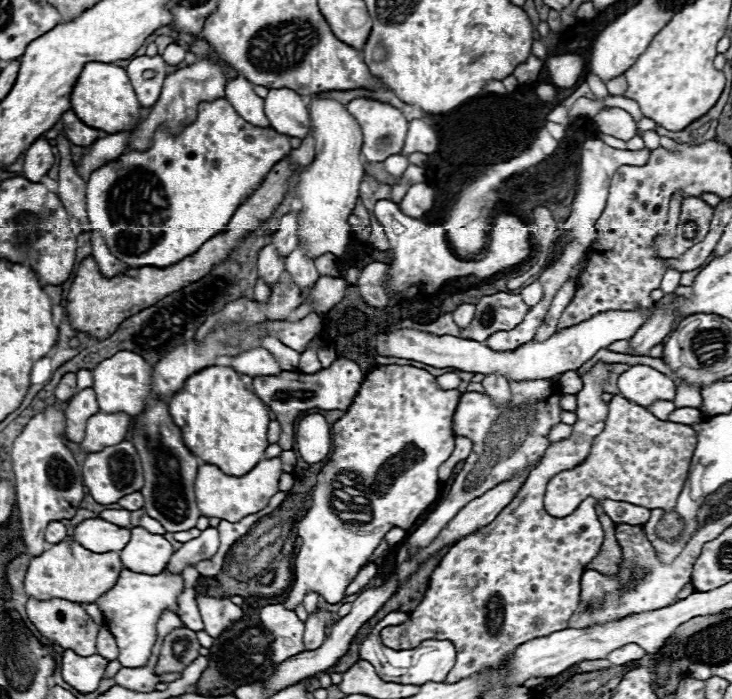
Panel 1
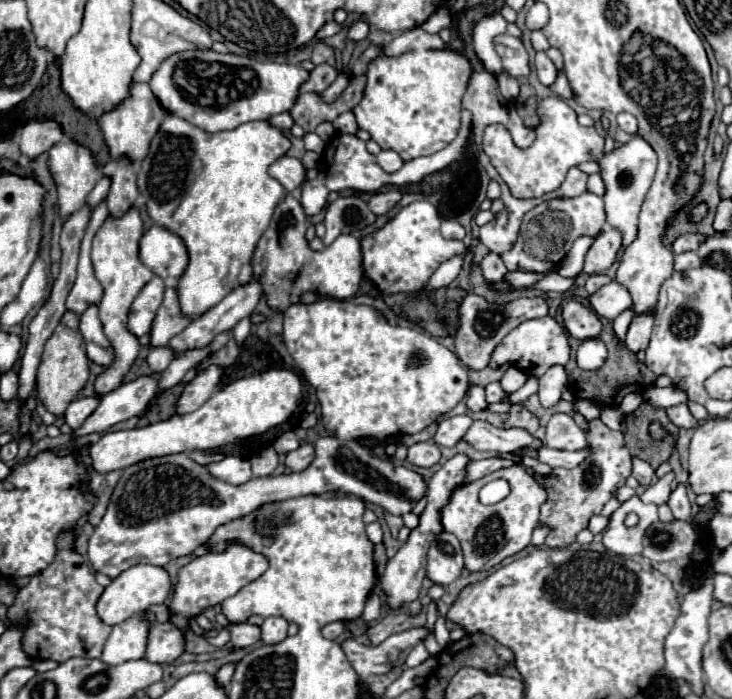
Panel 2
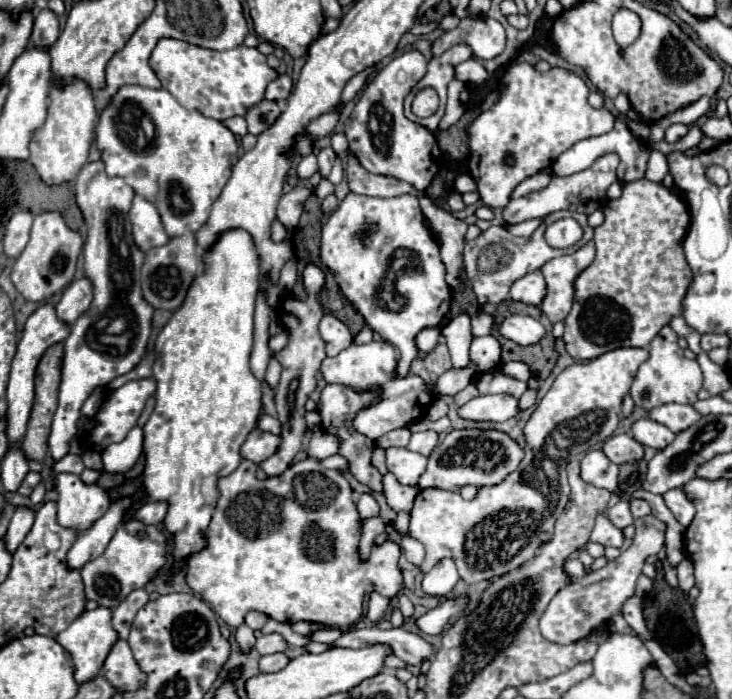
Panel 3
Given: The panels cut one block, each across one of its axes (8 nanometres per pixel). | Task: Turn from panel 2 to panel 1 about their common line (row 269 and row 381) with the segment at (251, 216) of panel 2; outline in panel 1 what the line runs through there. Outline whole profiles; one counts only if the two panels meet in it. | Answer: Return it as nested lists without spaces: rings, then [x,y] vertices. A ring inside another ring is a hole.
[[[210,366],[192,374],[184,388],[170,398],[168,406],[190,452],[204,462],[218,466],[228,476],[244,476],[264,458],[268,446],[266,428],[270,422],[268,408],[242,384],[240,374],[232,368]]]

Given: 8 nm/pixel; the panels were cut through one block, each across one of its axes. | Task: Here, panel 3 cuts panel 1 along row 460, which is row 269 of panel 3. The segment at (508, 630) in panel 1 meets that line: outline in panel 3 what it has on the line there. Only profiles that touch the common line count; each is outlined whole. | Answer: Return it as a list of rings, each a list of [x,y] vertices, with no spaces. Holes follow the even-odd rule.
[[[590,240],[586,246],[578,248],[570,256],[560,256],[550,262],[546,262],[540,272],[546,280],[548,292],[540,304],[540,310],[548,316],[552,324],[564,320],[570,312],[572,298],[574,298],[574,276],[582,272],[582,268],[588,268],[594,260],[594,242]]]

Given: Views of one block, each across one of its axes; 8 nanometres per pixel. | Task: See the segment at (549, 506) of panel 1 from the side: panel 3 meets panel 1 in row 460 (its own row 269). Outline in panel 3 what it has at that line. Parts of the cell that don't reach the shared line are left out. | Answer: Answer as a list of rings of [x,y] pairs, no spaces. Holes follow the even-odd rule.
[[[640,178],[636,182],[628,182],[624,184],[624,192],[620,198],[616,200],[610,200],[606,206],[604,206],[604,222],[594,230],[594,242],[596,242],[596,258],[594,262],[584,268],[576,280],[574,280],[574,304],[572,304],[572,310],[570,314],[566,316],[564,320],[564,346],[566,346],[566,352],[576,358],[576,360],[594,360],[610,350],[616,350],[616,348],[624,348],[624,346],[632,346],[632,348],[648,348],[652,338],[668,324],[668,320],[672,316],[680,316],[682,312],[682,296],[686,294],[686,288],[690,284],[690,266],[684,258],[684,250],[682,250],[682,240],[686,236],[686,230],[690,226],[690,214],[688,214],[688,208],[686,204],[676,196],[672,194],[668,188],[664,188],[662,184],[656,184],[656,182],[650,182],[646,178]]]

